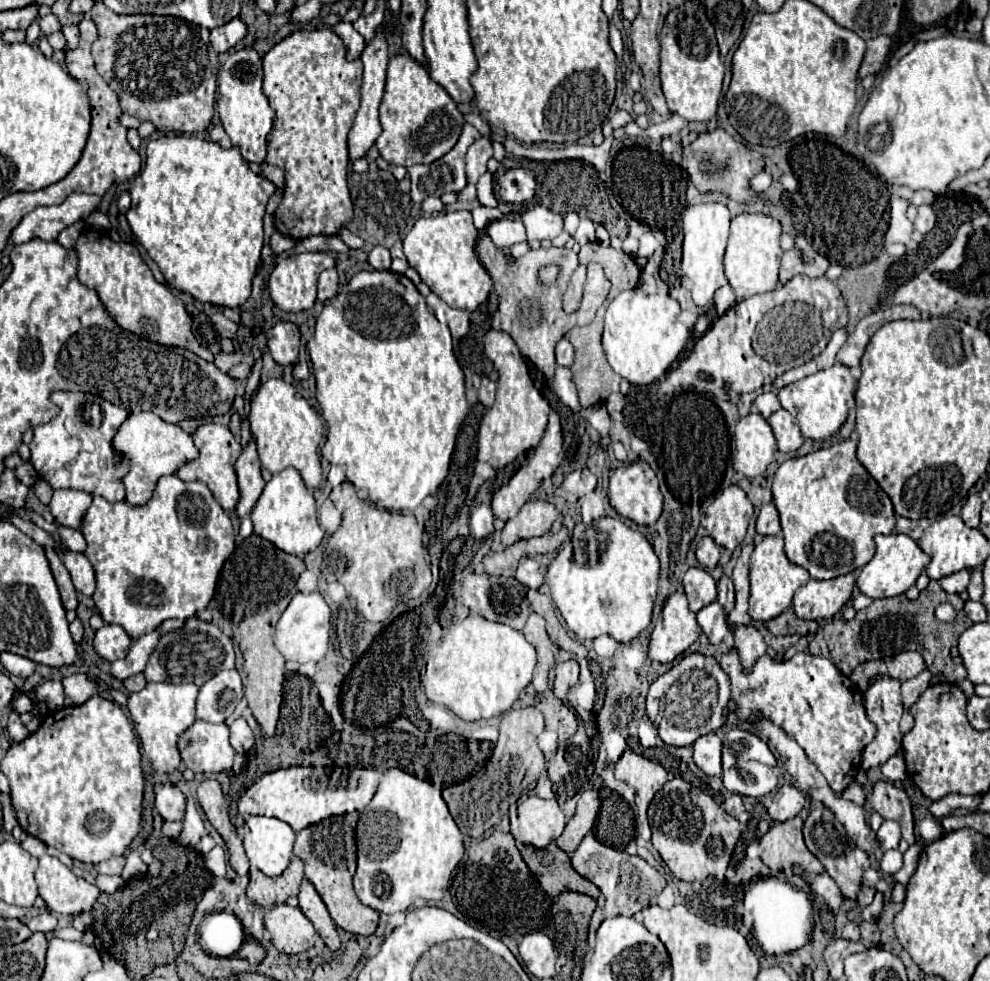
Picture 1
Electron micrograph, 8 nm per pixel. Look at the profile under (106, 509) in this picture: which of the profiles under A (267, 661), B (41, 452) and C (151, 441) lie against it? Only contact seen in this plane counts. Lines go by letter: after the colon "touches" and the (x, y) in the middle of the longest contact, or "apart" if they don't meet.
A: touches (228, 557)
B: touches (106, 499)
C: touches (152, 492)

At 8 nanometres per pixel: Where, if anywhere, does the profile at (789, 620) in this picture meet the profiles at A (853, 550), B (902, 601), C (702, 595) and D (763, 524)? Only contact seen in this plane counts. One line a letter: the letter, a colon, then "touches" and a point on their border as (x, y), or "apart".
A: apart
B: touches (816, 631)
C: apart
D: touches (779, 613)

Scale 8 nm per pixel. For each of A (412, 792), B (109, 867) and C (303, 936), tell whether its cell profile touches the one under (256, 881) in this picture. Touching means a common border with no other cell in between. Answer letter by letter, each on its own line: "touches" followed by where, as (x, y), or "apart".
A: apart
B: apart
C: touches (275, 905)

